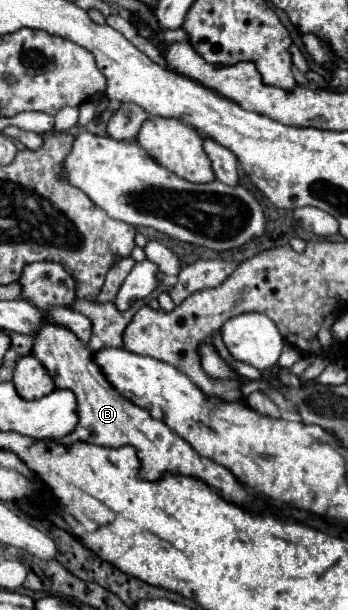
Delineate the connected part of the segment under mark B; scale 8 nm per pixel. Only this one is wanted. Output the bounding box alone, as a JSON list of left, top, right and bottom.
[33,322,265,510]

